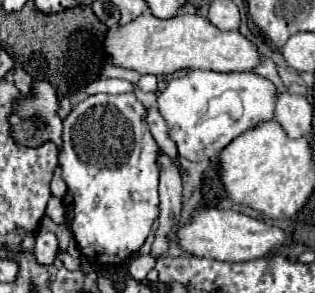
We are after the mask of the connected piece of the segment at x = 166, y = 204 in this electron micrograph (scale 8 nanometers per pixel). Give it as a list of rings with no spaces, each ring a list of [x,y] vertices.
[[[159,149],[157,165],[159,165],[161,215],[159,215],[159,229],[157,229],[153,247],[151,247],[151,255],[153,257],[165,253],[165,249],[167,249],[165,235],[177,223],[179,213],[181,213],[181,199],[183,199],[183,195],[181,195],[181,175],[179,175],[179,169],[173,163],[173,159],[169,155],[165,155],[165,151],[161,151],[161,149]]]

